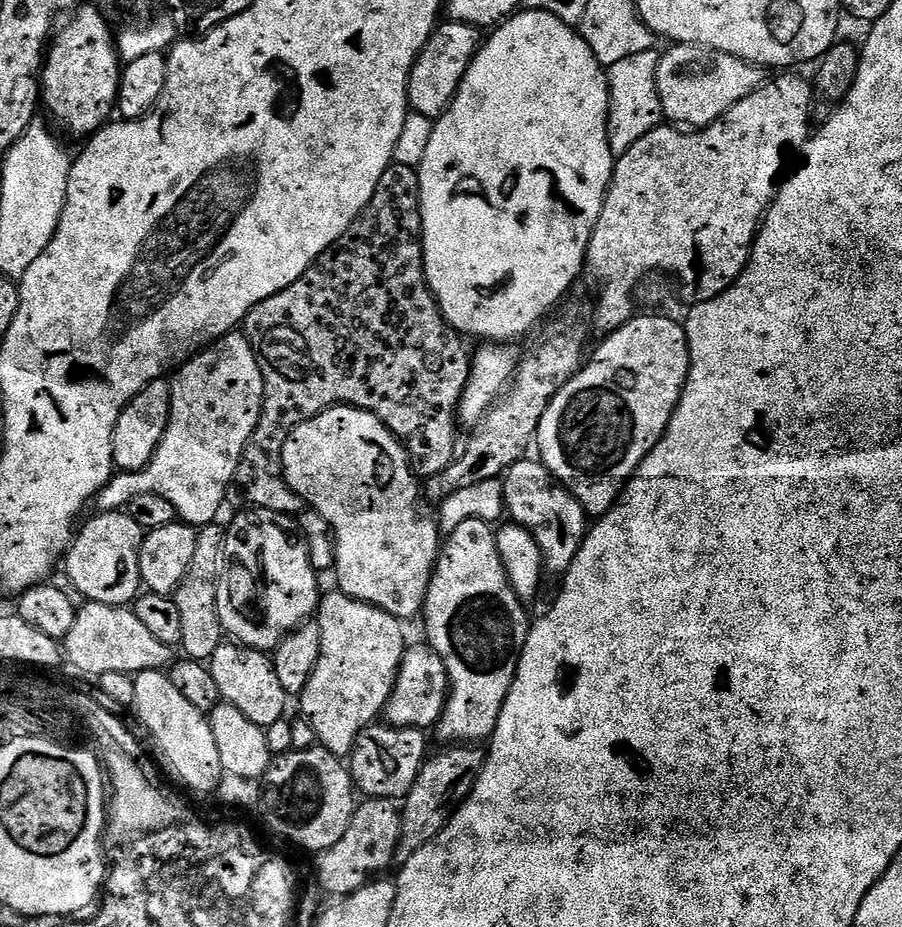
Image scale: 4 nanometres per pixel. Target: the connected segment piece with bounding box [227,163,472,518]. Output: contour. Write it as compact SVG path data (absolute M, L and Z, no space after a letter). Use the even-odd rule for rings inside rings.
M393 163L392 167L386 170L386 174L382 174L374 198L370 198L370 202L361 210L360 216L346 230L346 234L342 234L342 238L338 238L336 244L333 244L331 248L327 248L308 267L306 274L302 274L302 278L298 278L298 282L286 286L286 290L282 290L262 302L258 302L258 306L254 306L250 310L250 314L244 319L242 331L251 342L252 349L256 351L258 366L262 370L264 401L260 407L258 426L254 430L254 434L250 434L250 442L246 442L240 465L234 474L231 486L228 487L227 503L229 505L233 504L233 509L261 508L262 510L277 512L289 518L299 517L306 505L304 499L293 488L289 488L288 483L284 480L282 449L284 449L286 438L298 425L310 418L314 418L319 412L324 412L327 408L337 406L361 408L377 416L395 434L400 445L403 446L404 452L412 464L412 471L416 473L417 477L427 478L434 474L442 474L442 470L449 468L452 461L456 459L458 455L458 444L456 448L458 409L464 387L468 381L468 375L472 369L472 362L470 348L468 352L467 346L464 345L467 344L465 337L455 332L452 327L444 322L444 315L440 313L440 307L437 306L436 299L432 296L428 279L424 277L424 241L422 239L422 218L420 217L420 173L417 169Z

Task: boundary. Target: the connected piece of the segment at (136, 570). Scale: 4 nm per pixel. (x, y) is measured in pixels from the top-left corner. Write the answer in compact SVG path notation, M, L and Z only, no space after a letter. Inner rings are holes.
M124 510L119 512L100 512L96 514L93 520L88 520L84 525L82 524L79 525L78 531L75 533L66 553L66 559L62 564L62 568L68 571L68 580L73 584L71 587L77 593L80 591L85 596L83 598L85 601L94 604L105 604L115 608L131 605L142 592L140 582L140 547L146 535L145 529L140 528L138 522L134 522L134 518L130 518L127 511Z

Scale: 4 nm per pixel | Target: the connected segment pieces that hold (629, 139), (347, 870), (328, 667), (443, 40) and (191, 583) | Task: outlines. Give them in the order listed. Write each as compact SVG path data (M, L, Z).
M655 47L633 54L622 62L607 65L608 73L608 141L613 157L619 158L650 130L661 127L664 120L662 98L658 98L658 62L661 53Z
M365 799L357 803L356 812L346 826L346 834L326 851L319 853L316 880L328 898L343 898L357 892L373 878L379 877L388 867L393 867L396 847L400 841L400 808L393 801Z
M339 590L331 591L325 591L321 595L320 606L314 616L322 634L322 654L318 658L318 666L314 666L314 674L310 674L310 682L306 682L306 690L299 694L298 703L310 726L314 726L319 747L330 750L335 756L348 758L351 757L358 734L362 734L364 728L377 723L384 707L388 705L404 657L405 625L398 617L378 606L350 598Z
M457 20L441 23L418 54L410 70L409 109L430 118L433 122L439 120L441 114L452 105L452 100L458 94L458 86L462 78L466 78L466 70L470 70L470 62L476 57L481 43L481 29L475 28L472 24L463 24Z
M219 523L205 524L196 533L194 559L190 561L190 570L177 586L174 599L182 617L182 638L179 647L184 648L183 655L190 660L211 661L214 650L225 643L226 633L218 618L218 586L224 573L224 537L225 529Z

